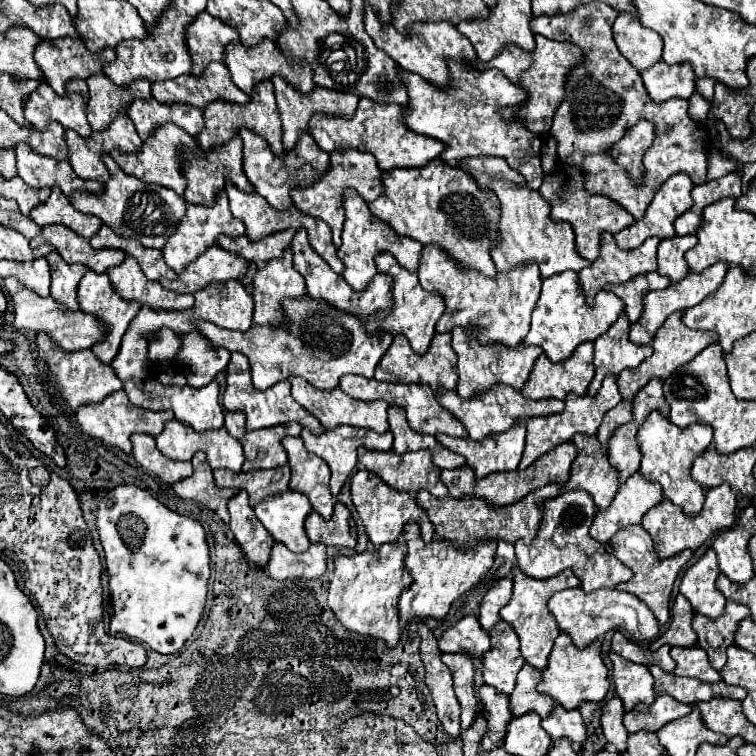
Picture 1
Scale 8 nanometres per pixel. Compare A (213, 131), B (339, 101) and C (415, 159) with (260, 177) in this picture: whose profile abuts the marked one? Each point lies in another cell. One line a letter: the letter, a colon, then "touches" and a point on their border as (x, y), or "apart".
A: touches (262, 139)
B: touches (298, 140)
C: touches (317, 144)

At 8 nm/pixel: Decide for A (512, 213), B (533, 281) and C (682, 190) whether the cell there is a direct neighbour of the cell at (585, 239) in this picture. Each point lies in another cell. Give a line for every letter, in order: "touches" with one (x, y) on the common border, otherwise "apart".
A: touches (565, 222)
B: apart
C: touches (625, 229)

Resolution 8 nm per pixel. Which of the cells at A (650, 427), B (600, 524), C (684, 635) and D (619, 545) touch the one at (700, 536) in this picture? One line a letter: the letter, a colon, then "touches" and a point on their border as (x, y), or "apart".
A: touches (682, 508)
B: touches (650, 510)
C: apart
D: touches (655, 551)

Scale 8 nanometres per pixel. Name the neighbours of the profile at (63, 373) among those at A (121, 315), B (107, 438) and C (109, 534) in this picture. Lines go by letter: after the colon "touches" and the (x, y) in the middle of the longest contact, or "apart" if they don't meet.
A: touches (98, 358)
B: touches (98, 402)
C: apart

